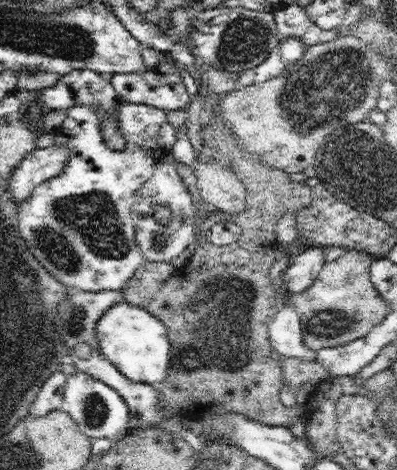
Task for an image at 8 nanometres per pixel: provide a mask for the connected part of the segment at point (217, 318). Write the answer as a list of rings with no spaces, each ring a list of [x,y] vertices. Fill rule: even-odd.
[[[211,97],[211,99],[208,100],[208,110],[202,111],[200,114],[200,137],[203,139],[203,152],[205,152],[208,157],[212,157],[212,159],[218,161],[222,167],[232,168],[232,171],[236,173],[236,177],[240,179],[243,191],[246,194],[247,203],[245,209],[242,212],[239,212],[238,216],[234,216],[234,222],[239,226],[239,228],[241,228],[241,235],[239,236],[238,241],[232,244],[232,248],[230,248],[230,245],[214,245],[210,241],[210,238],[206,240],[206,236],[209,236],[209,230],[204,230],[204,228],[206,228],[206,224],[202,224],[202,232],[199,232],[198,245],[196,246],[194,254],[191,256],[189,262],[178,269],[174,276],[170,277],[166,282],[164,282],[164,284],[162,284],[162,286],[160,286],[158,293],[154,296],[154,298],[152,298],[146,308],[148,313],[159,318],[159,320],[164,324],[164,327],[168,330],[168,339],[171,343],[168,376],[164,378],[164,381],[160,381],[158,388],[161,408],[163,408],[164,414],[178,414],[189,420],[203,418],[205,413],[222,414],[222,412],[235,412],[236,414],[243,414],[251,420],[262,422],[269,426],[286,426],[293,428],[299,425],[298,412],[300,412],[302,408],[298,407],[298,405],[284,406],[279,395],[283,385],[283,369],[281,366],[283,362],[280,357],[277,357],[277,353],[273,350],[269,336],[269,324],[272,322],[272,318],[277,314],[278,307],[276,304],[276,292],[274,291],[274,288],[271,287],[271,280],[268,277],[268,274],[270,267],[274,263],[274,260],[276,260],[277,252],[279,251],[276,240],[276,225],[286,213],[297,213],[300,209],[303,209],[312,202],[312,183],[309,181],[304,183],[294,182],[291,180],[287,172],[260,162],[259,158],[255,156],[254,153],[248,152],[245,149],[245,146],[234,136],[231,128],[228,128],[225,125],[219,111],[213,110],[215,109],[215,99],[217,99],[217,97]],[[206,252],[208,252],[208,262],[210,262],[210,264],[202,264],[202,258],[206,258]]]

